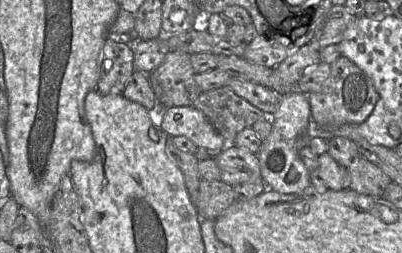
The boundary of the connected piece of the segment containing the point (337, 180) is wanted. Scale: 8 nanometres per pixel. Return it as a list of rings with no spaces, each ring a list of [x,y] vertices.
[[[328,152],[318,156],[318,168],[310,173],[310,181],[319,190],[341,191],[349,189],[347,169],[340,166]]]

